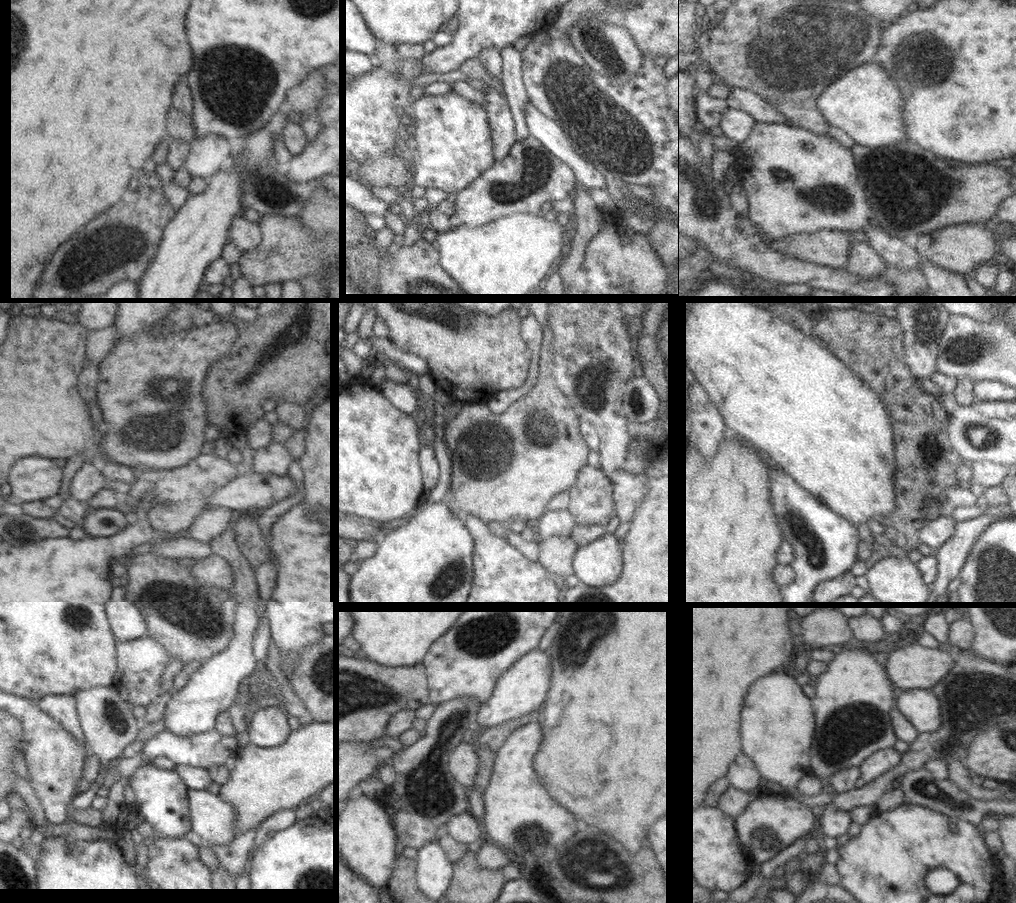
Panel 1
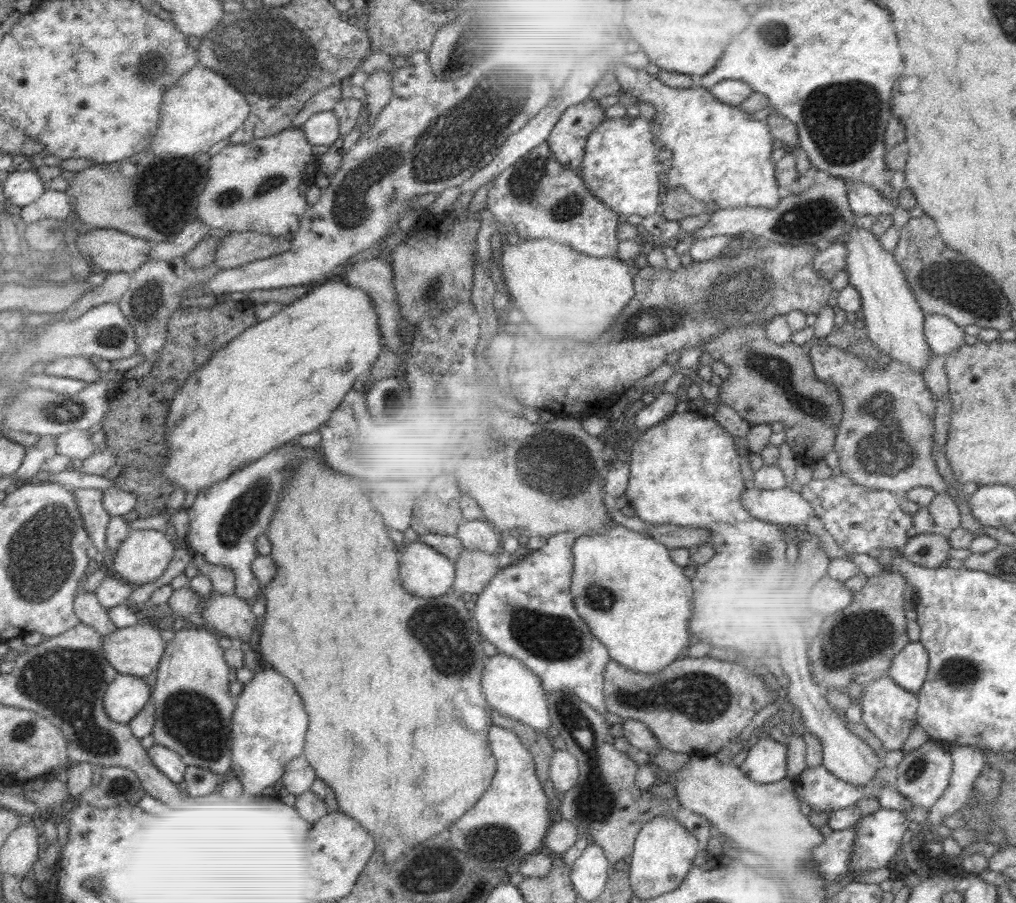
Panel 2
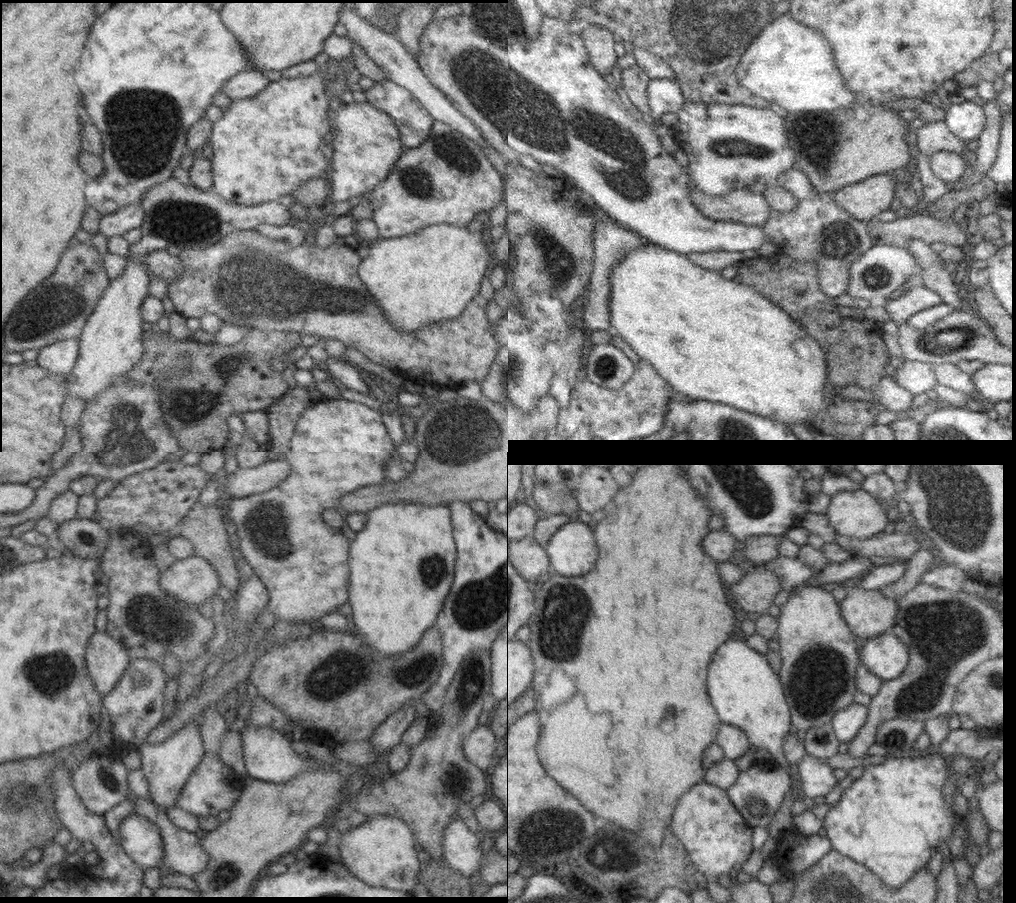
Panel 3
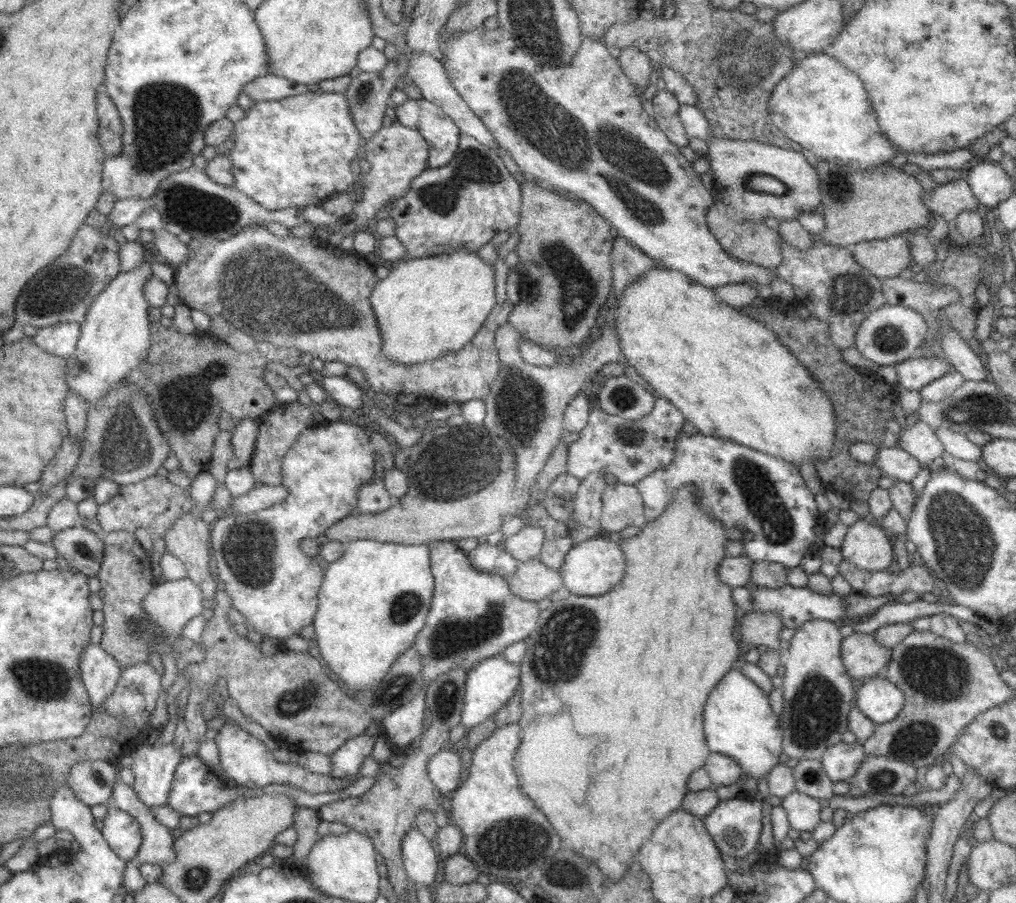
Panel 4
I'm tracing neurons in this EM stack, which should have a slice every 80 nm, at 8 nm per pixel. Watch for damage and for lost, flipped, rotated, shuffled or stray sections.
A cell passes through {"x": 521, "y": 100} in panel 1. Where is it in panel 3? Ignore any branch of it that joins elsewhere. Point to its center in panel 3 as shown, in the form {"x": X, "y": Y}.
{"x": 411, "y": 22}

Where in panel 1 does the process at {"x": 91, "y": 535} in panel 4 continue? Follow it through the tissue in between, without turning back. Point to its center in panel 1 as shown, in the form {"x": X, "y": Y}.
{"x": 102, "y": 523}

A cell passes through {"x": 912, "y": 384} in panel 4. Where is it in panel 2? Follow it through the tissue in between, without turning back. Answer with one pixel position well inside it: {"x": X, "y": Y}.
{"x": 77, "y": 368}

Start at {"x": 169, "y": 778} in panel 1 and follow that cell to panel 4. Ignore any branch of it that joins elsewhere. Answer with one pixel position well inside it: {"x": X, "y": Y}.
{"x": 123, "y": 833}

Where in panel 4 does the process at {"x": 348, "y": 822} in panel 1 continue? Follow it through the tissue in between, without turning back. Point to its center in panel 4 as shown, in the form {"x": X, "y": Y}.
{"x": 344, "y": 866}

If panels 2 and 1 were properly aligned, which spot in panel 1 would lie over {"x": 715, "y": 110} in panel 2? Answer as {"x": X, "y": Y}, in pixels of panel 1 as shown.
{"x": 362, "y": 80}

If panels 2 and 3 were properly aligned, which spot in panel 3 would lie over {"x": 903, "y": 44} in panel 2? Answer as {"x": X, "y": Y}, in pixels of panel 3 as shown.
{"x": 80, "y": 59}

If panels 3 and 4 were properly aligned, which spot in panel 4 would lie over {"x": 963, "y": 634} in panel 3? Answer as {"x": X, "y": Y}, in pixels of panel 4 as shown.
{"x": 963, "y": 682}

